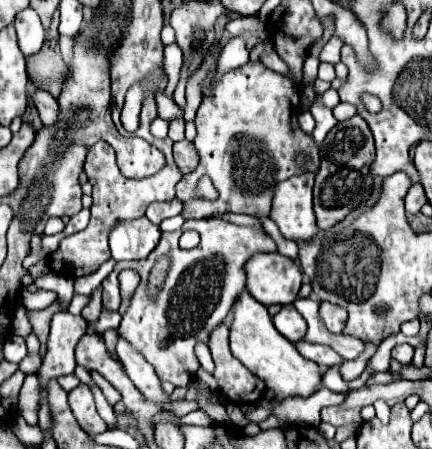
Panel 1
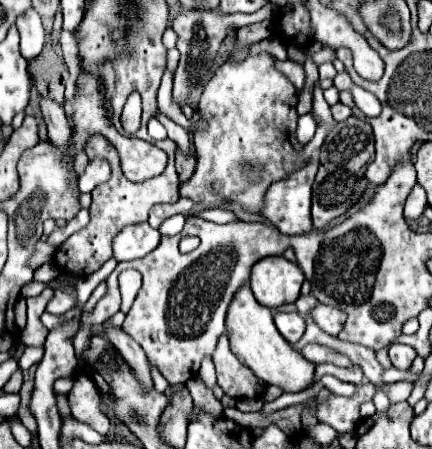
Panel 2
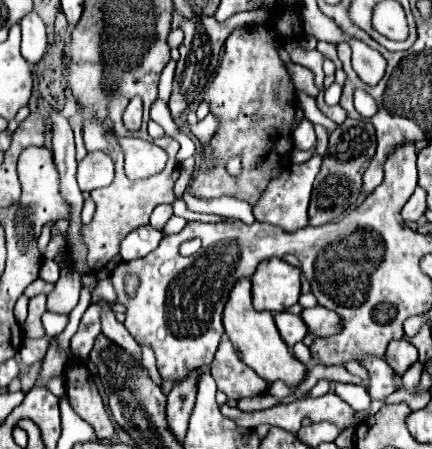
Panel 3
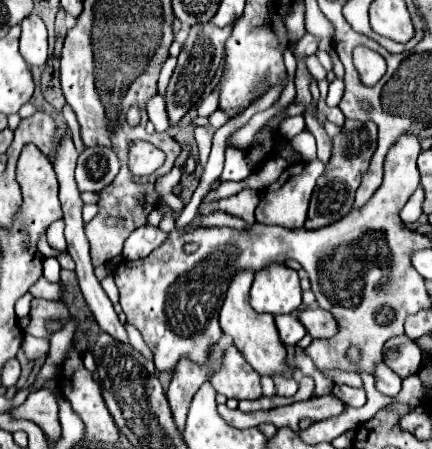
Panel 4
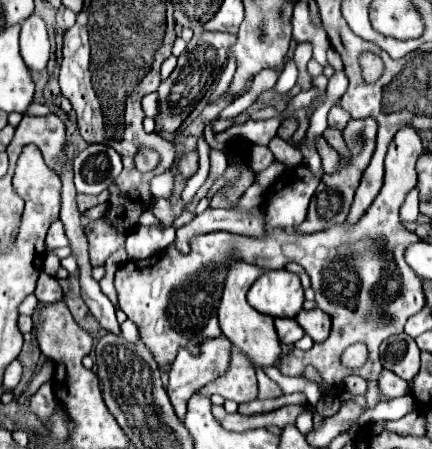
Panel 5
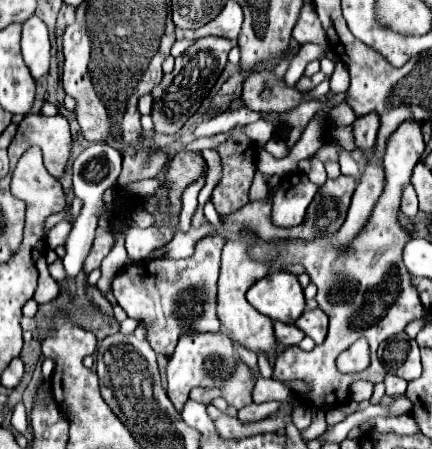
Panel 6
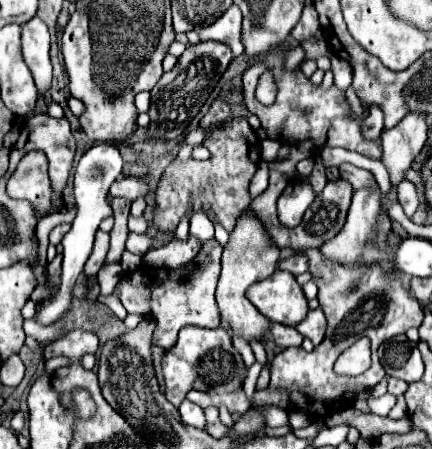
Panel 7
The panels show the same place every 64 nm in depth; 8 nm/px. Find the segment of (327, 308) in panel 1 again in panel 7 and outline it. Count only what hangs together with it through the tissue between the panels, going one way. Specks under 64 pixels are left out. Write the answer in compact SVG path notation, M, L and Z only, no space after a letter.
M322 308L310 310L308 316L296 326L296 330L298 330L304 338L312 340L314 346L318 346L318 344L322 342L322 338L324 338L324 332L326 332L326 316L324 316Z

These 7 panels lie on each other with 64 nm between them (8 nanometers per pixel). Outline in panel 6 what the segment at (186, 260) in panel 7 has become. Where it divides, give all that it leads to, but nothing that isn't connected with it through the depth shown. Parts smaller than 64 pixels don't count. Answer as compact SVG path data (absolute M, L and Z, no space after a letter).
M206 224L202 228L190 228L186 234L184 232L176 232L174 238L166 244L166 248L160 248L158 252L152 252L150 258L188 258L192 256L194 248L196 248L196 242L201 238L208 236L208 234L214 234L214 226L212 224Z

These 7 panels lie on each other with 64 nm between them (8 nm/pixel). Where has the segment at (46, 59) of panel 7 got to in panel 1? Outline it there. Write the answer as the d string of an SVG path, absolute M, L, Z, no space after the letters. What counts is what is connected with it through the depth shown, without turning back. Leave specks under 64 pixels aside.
M26 8L22 10L16 20L14 20L16 32L18 32L18 44L24 56L32 56L36 52L40 52L42 44L44 44L44 28L40 22L40 16L36 14L36 10Z

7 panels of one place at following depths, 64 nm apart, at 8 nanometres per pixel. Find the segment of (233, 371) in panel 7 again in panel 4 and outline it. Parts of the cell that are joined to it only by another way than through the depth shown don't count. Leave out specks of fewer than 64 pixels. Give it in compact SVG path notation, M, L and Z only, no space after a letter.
M214 344L210 348L208 360L204 364L196 364L190 360L180 360L178 366L172 372L172 382L168 388L168 402L174 414L174 422L180 430L184 430L186 414L192 396L198 392L198 388L210 380L212 372L218 370L222 364L222 346Z

